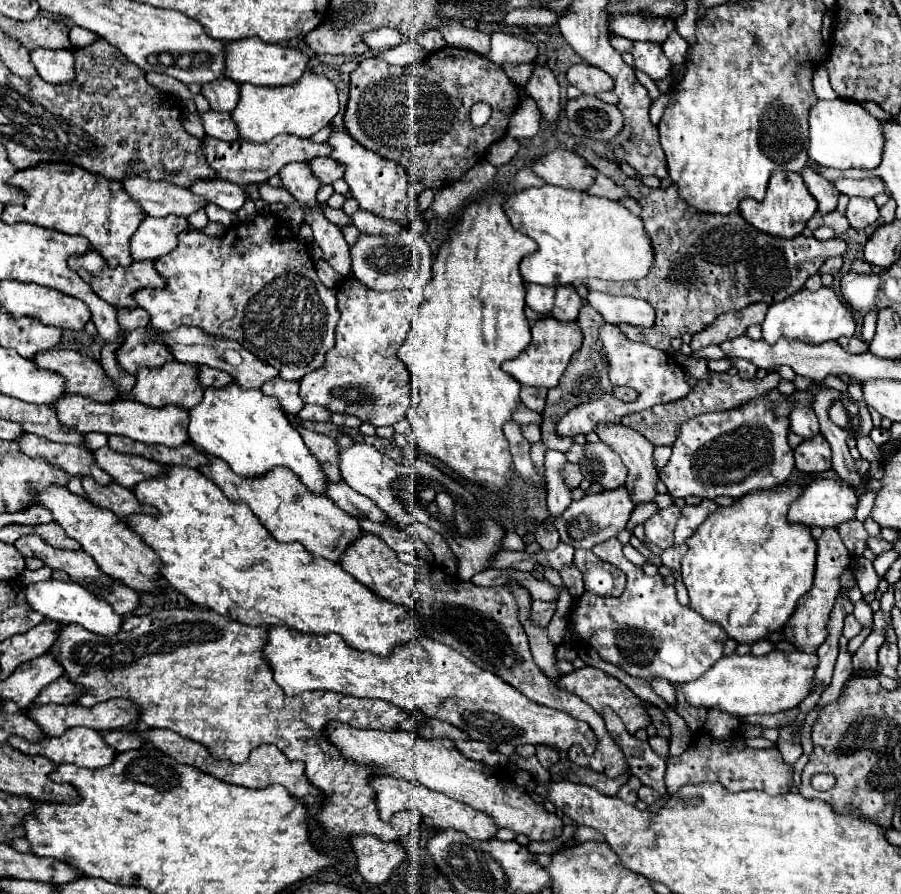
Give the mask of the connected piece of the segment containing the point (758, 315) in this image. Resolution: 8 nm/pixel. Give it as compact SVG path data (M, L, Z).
M751 304L739 312L725 312L723 316L719 316L719 320L715 320L715 324L709 324L707 330L695 334L689 346L693 350L699 350L709 344L721 344L725 340L737 338L745 334L749 326L761 324L765 312L767 312L767 304Z

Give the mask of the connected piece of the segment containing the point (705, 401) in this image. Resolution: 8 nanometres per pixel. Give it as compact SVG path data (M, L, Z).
M687 358L685 372L691 376L695 376L695 378L699 378L699 384L693 386L691 394L687 394L683 400L677 400L677 402L661 404L661 406L643 410L643 412L635 412L635 414L623 416L621 424L629 426L629 428L633 428L637 432L641 432L655 446L673 446L675 438L679 436L681 424L685 420L691 420L695 416L701 416L701 414L707 414L707 412L731 410L731 408L747 404L747 402L751 402L755 398L767 398L769 392L775 390L777 384L779 384L779 374L777 372L769 372L763 380L759 380L759 378L745 380L745 378L739 378L739 374L735 374L735 376L731 376L731 374L713 374L713 378L709 382L705 382L708 378L709 368L707 367L706 360L701 358L699 360Z

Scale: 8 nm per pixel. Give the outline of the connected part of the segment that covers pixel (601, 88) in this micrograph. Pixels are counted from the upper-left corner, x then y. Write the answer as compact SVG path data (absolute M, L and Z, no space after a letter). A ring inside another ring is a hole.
M573 64L567 70L567 80L583 94L597 94L611 90L611 78L603 70L589 64Z

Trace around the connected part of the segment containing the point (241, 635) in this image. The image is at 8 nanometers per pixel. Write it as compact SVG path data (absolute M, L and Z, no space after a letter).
M129 616L123 620L121 630L115 636L99 636L77 624L63 624L57 630L57 640L47 654L53 654L63 664L65 674L73 684L79 684L83 694L77 698L81 706L93 706L107 698L127 698L139 706L137 722L149 728L169 728L189 740L203 744L215 760L245 762L253 748L261 744L275 744L289 760L305 764L307 780L323 792L325 800L315 820L325 830L325 838L349 838L357 834L377 836L381 842L391 842L407 836L407 818L421 818L415 810L397 812L389 824L385 824L375 806L375 794L367 780L373 774L367 766L343 760L339 750L325 742L323 728L329 720L341 720L355 728L385 728L395 730L403 720L419 722L423 714L413 714L395 708L383 700L355 698L341 692L315 690L299 696L287 696L273 680L273 672L261 658L261 648L267 642L267 628L247 626L227 616Z

